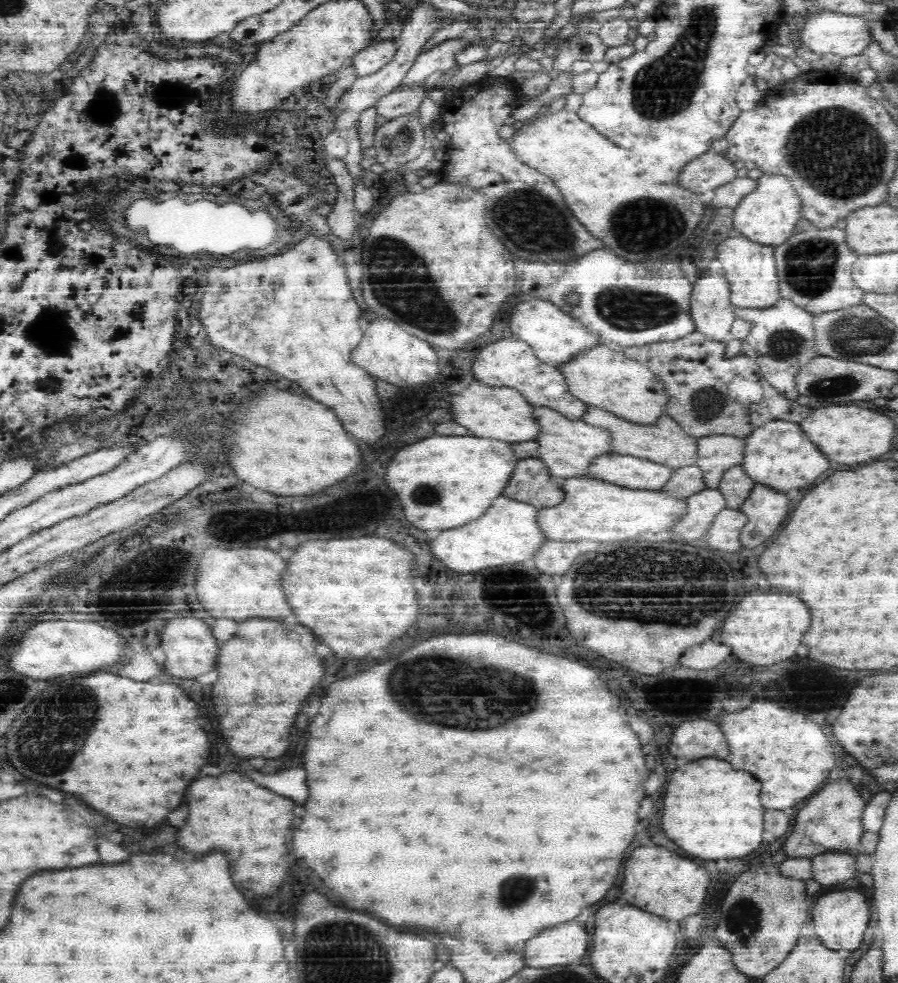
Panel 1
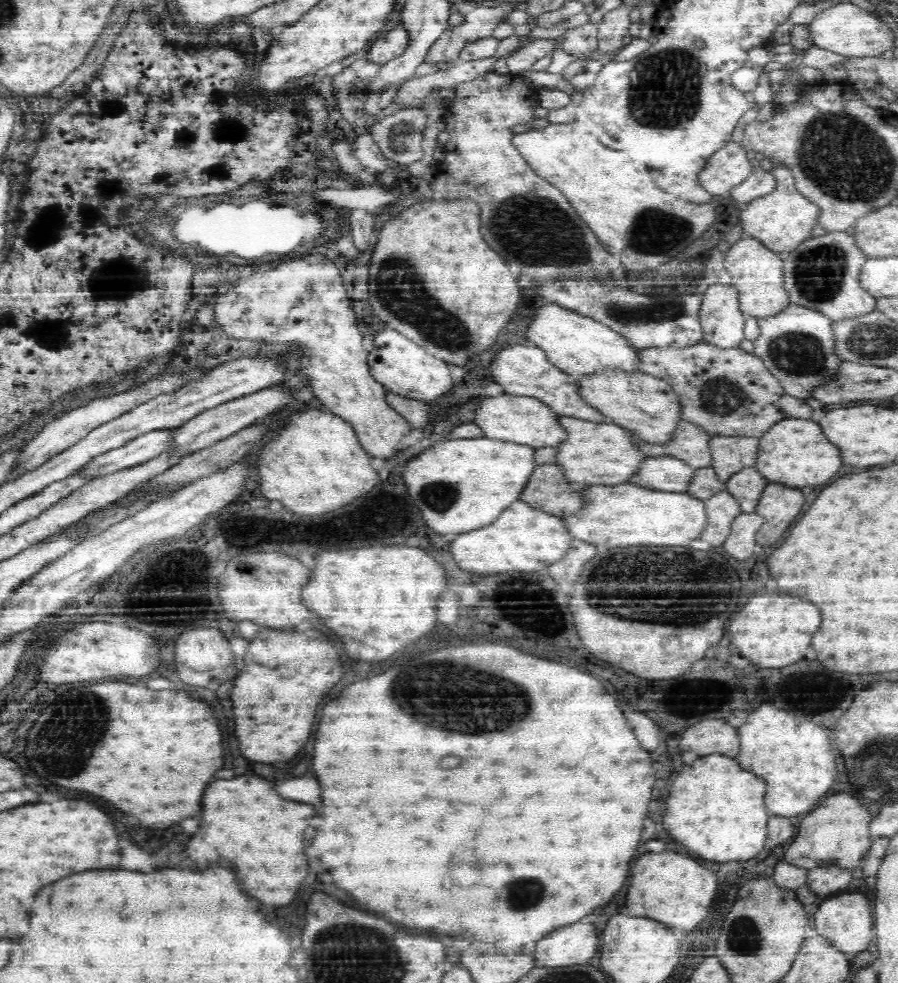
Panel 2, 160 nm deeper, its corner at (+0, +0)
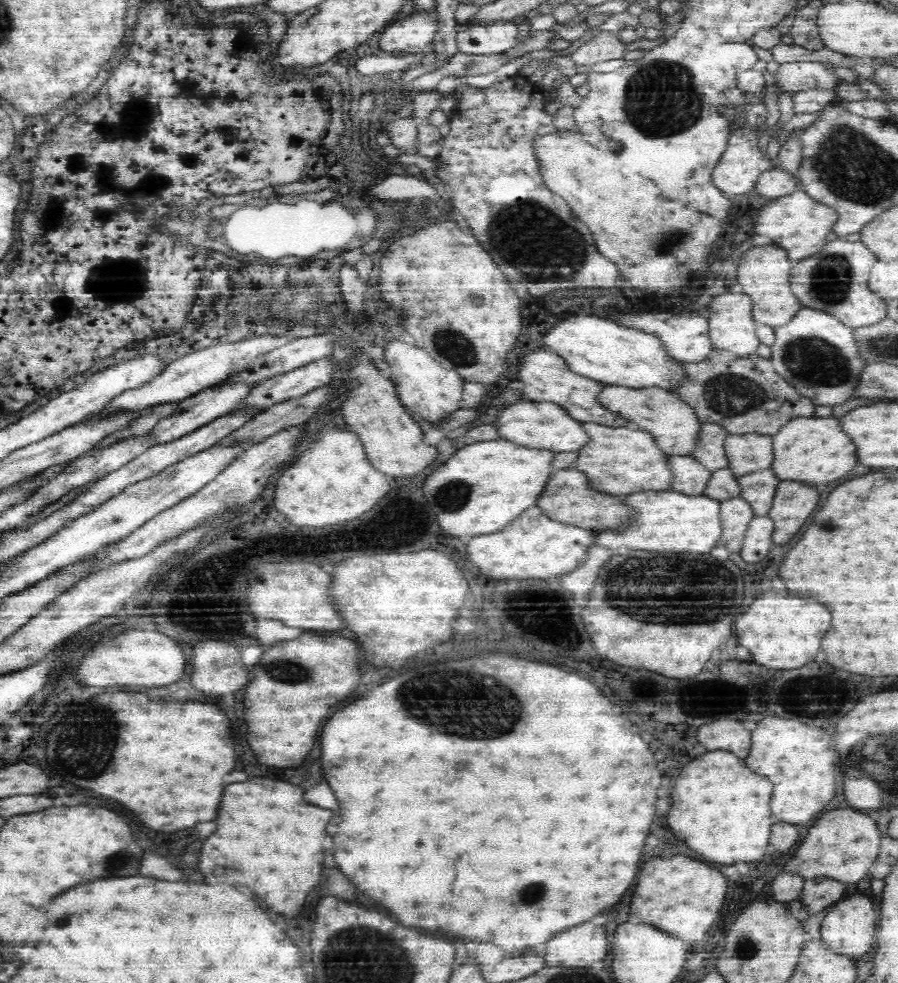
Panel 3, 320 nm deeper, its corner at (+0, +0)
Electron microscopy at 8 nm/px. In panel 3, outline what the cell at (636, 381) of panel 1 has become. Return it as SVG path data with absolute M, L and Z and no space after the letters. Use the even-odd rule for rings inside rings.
M604 383L596 394L596 401L604 409L618 415L626 424L645 430L665 455L688 456L690 454L701 422L696 419L692 407L672 390L661 386L636 388Z

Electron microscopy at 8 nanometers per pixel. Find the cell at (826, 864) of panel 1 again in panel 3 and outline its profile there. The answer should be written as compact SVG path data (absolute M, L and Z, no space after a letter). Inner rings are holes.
M812 876L806 878L799 900L807 907L810 915L826 911L840 900L846 891L848 882L831 876Z

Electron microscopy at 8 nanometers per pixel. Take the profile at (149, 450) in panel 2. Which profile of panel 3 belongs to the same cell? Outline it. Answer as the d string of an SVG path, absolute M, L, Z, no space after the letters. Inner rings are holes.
M236 383L235 385L222 385L221 387L213 386L202 389L199 393L187 397L181 404L181 409L176 411L172 416L163 418L152 430L149 430L145 438L147 438L148 448L153 446L160 446L174 442L178 438L184 438L188 434L192 434L198 428L202 428L205 424L212 422L214 419L224 415L230 408L236 406L236 402L240 402L250 390L250 385L244 383Z

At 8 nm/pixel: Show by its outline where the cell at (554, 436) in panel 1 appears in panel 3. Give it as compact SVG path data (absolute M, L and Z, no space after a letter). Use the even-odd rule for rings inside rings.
M581 422L588 440L576 450L573 468L584 475L592 490L607 495L628 494L636 490L668 490L672 473L664 463L665 454L645 430L625 424L604 426L597 422Z

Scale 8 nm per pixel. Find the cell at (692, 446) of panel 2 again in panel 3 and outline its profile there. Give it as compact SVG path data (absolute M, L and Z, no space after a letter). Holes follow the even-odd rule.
M701 423L698 430L688 456L709 471L726 467L726 457L722 447L724 438L728 436L725 430L720 425L710 423Z

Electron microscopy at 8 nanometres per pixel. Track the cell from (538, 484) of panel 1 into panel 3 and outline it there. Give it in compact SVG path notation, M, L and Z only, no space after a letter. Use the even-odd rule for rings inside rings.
M574 468L553 469L548 474L548 479L544 482L535 505L548 518L564 524L582 526L589 530L622 526L622 522L626 522L632 516L632 509L622 505L616 497L590 489L584 480L584 475Z

